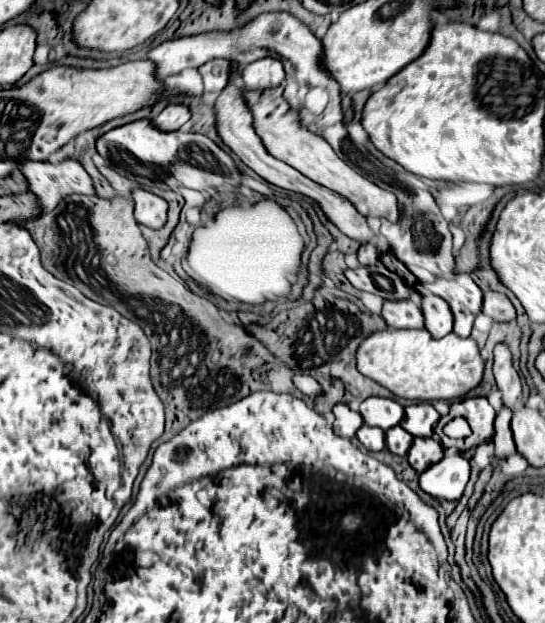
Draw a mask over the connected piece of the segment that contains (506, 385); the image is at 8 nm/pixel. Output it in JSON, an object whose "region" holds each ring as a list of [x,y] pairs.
{"region":[[[505,344],[495,346],[495,362],[493,362],[493,374],[499,386],[499,392],[503,396],[503,404],[509,410],[515,410],[517,398],[521,396],[521,376],[511,364],[511,352]]]}

